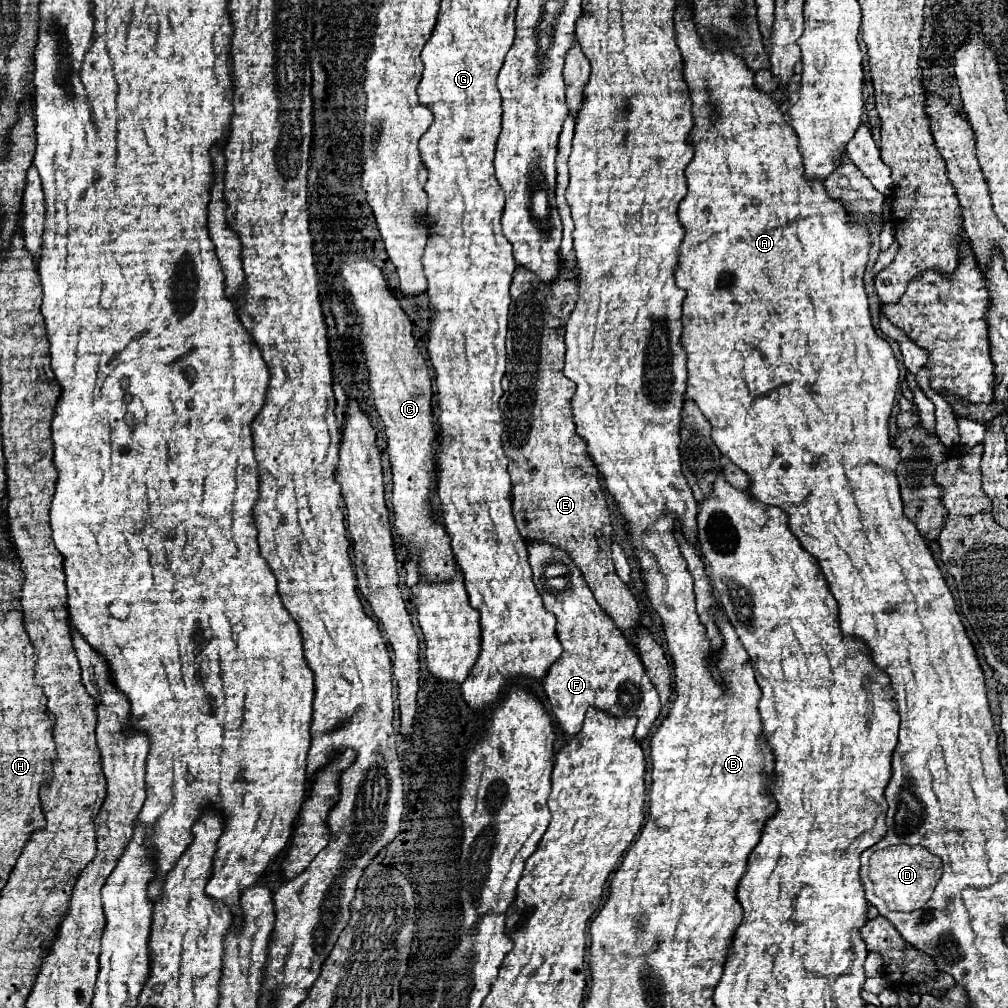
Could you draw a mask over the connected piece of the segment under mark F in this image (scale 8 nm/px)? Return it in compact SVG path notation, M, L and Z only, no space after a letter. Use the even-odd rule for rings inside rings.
M546 542L526 544L530 566L534 570L534 584L544 600L546 610L558 618L556 632L564 648L562 656L550 666L544 678L550 714L568 736L578 734L584 722L584 714L590 706L614 716L636 714L640 718L636 740L642 740L658 718L660 698L656 686L646 674L636 646L632 646L632 642L622 636L616 622L592 598L580 570L562 548Z

